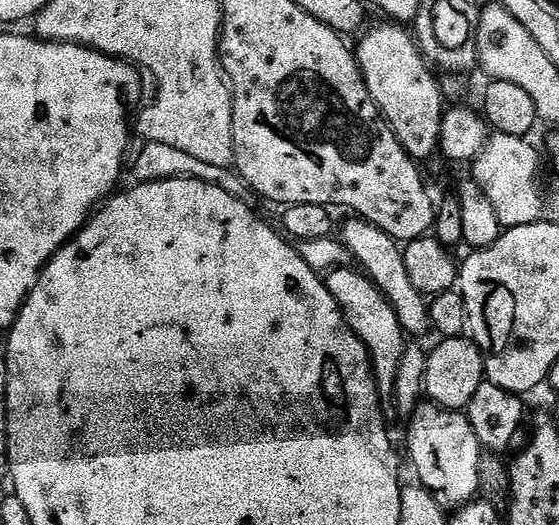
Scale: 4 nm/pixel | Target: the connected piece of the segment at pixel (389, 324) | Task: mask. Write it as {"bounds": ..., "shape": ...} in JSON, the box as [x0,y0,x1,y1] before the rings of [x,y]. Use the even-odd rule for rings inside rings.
{"bounds":[325,266,406,424],"shape":[[[339,266],[327,273],[325,281],[327,290],[336,298],[350,328],[369,350],[374,380],[377,382],[378,399],[382,404],[382,416],[387,423],[392,424],[399,417],[393,402],[396,374],[399,373],[400,362],[406,349],[405,332],[386,296],[365,273],[350,266]]]}

